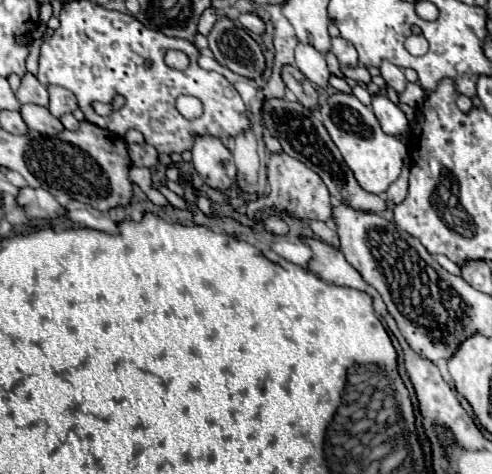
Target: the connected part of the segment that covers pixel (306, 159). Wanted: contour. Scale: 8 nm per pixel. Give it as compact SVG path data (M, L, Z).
M265 98L263 100L263 108L261 108L261 120L263 120L265 130L273 138L279 140L279 144L281 144L285 154L301 160L303 164L307 164L311 170L315 170L321 176L321 180L329 188L329 194L337 202L343 202L343 204L347 204L347 206L351 206L355 210L365 210L365 212L381 212L381 210L385 210L385 202L383 202L381 196L369 194L357 184L353 172L343 162L337 146L329 138L323 122L317 116L317 112L301 106L297 100Z

